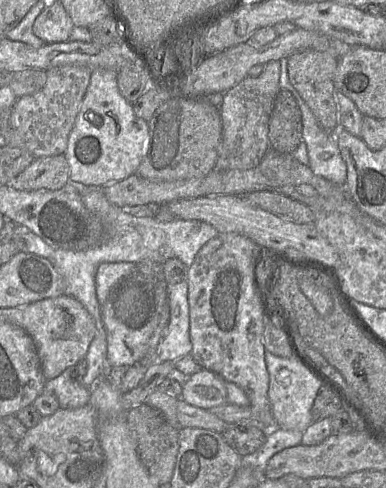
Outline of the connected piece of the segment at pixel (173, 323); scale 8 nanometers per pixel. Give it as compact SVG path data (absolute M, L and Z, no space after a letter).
M185 278L167 285L170 320L156 349L149 348L141 363L172 361L175 368L192 375L203 368L193 359L190 339L190 307L188 280Z

